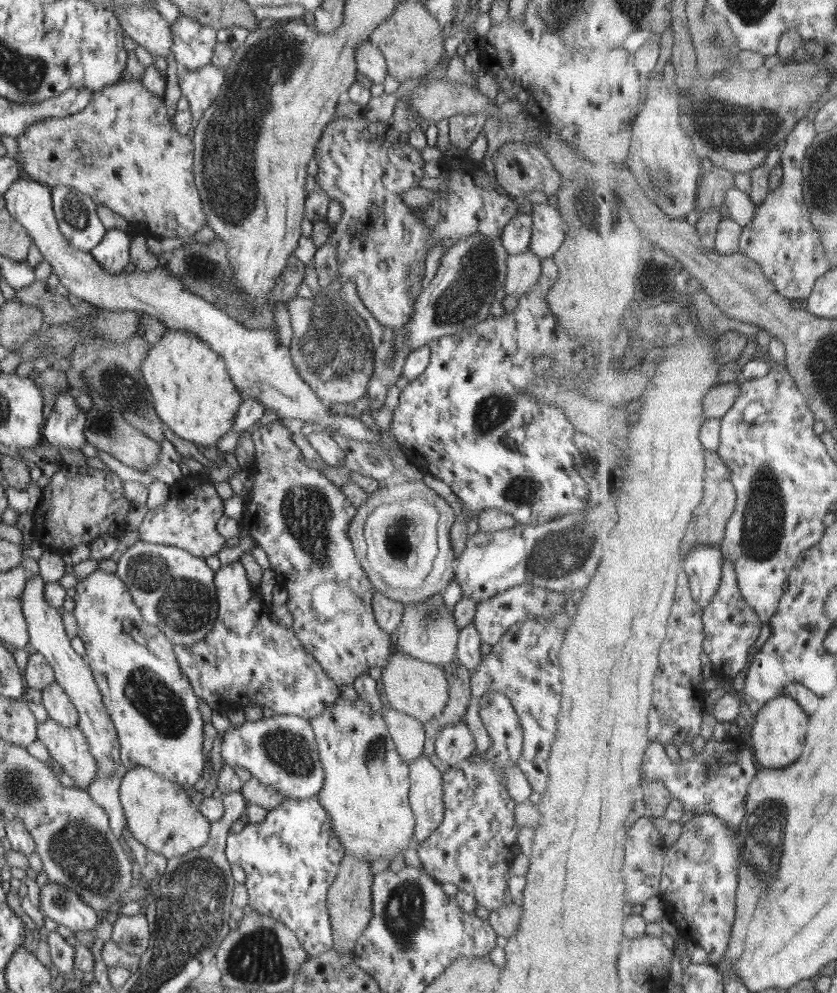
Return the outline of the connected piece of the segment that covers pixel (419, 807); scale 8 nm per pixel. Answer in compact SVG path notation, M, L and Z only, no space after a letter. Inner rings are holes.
M424 757L409 763L409 801L415 816L413 842L427 840L444 819L443 773Z

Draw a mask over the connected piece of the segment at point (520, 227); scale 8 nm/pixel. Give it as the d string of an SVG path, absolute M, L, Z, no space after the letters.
M523 212L514 215L508 221L500 239L509 254L520 254L529 250L532 227L532 215Z

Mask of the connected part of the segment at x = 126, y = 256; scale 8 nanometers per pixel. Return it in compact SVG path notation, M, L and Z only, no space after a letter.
M110 229L103 239L91 250L91 255L109 273L124 273L130 260L132 233L120 229Z

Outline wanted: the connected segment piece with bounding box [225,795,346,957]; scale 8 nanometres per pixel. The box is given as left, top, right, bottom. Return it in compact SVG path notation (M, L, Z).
M319 796L310 798L285 798L280 805L267 812L262 823L247 824L238 834L229 834L226 840L226 858L246 873L245 888L248 904L257 913L275 918L286 925L298 937L300 946L308 956L316 957L333 948L333 934L327 907L327 893L337 880L345 850L334 833L332 819L322 808Z

